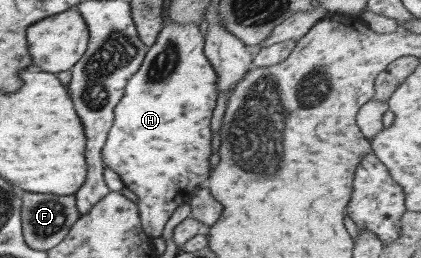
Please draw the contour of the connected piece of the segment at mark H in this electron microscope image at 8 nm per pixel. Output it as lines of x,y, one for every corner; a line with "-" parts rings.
172,23
167,24
157,37
155,44
148,47
144,61
139,68
139,71
129,80
126,85
125,94
123,94
121,100
115,105
114,108
114,124
111,126
111,130
108,132
107,142
105,148
101,150
102,161
106,166
112,168
121,178
125,188
131,190
139,201
137,202
138,211
140,212
140,219
143,230
152,239
159,238
163,232
163,226
170,216
173,214
175,209
184,203
190,202
190,197
194,195
197,190
201,190
202,182
210,177
211,171
209,168
209,158
212,155
211,152
211,120
213,115
213,109
215,108
218,94
216,92
216,76
217,74
213,71
209,60
205,57
204,52
205,39
199,25
197,23

